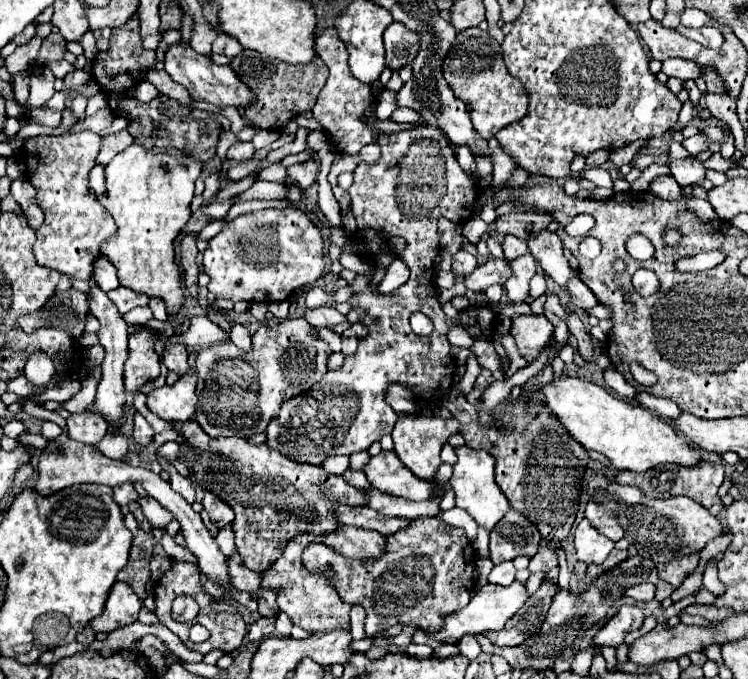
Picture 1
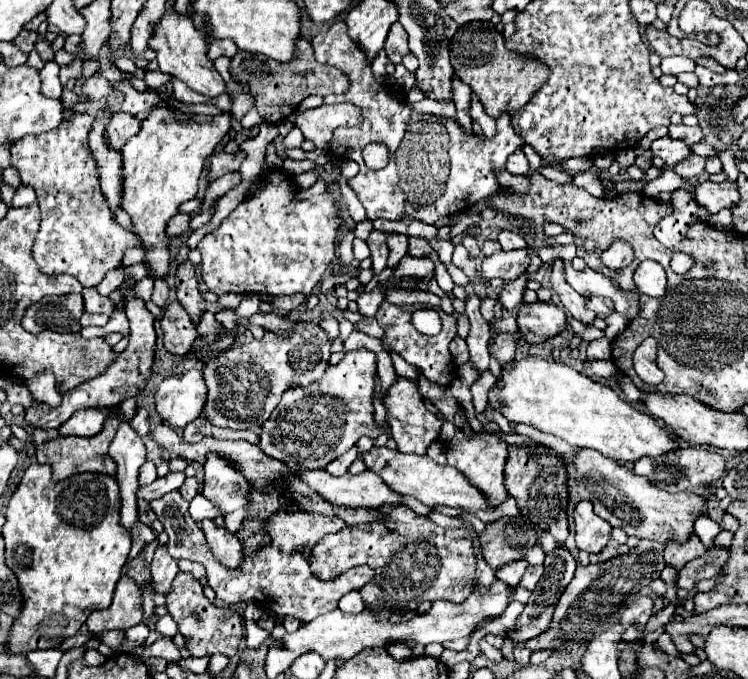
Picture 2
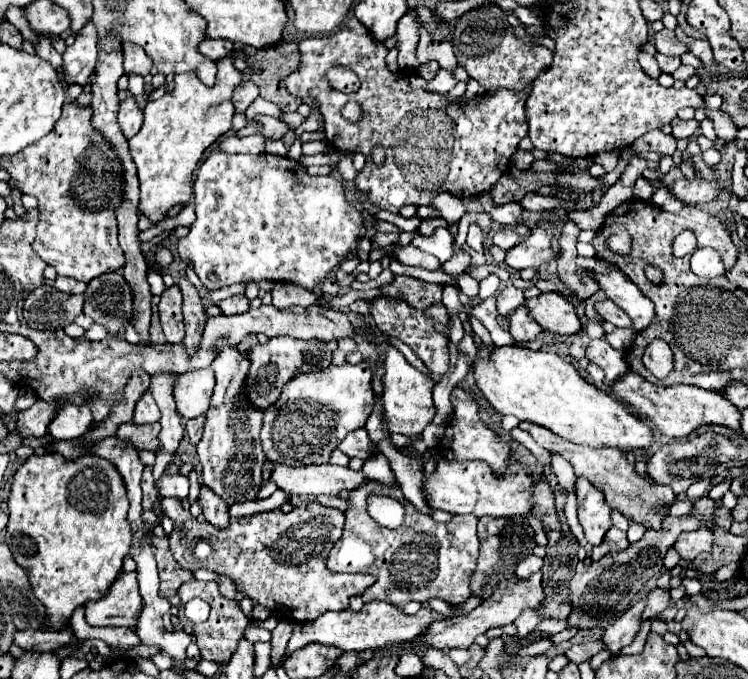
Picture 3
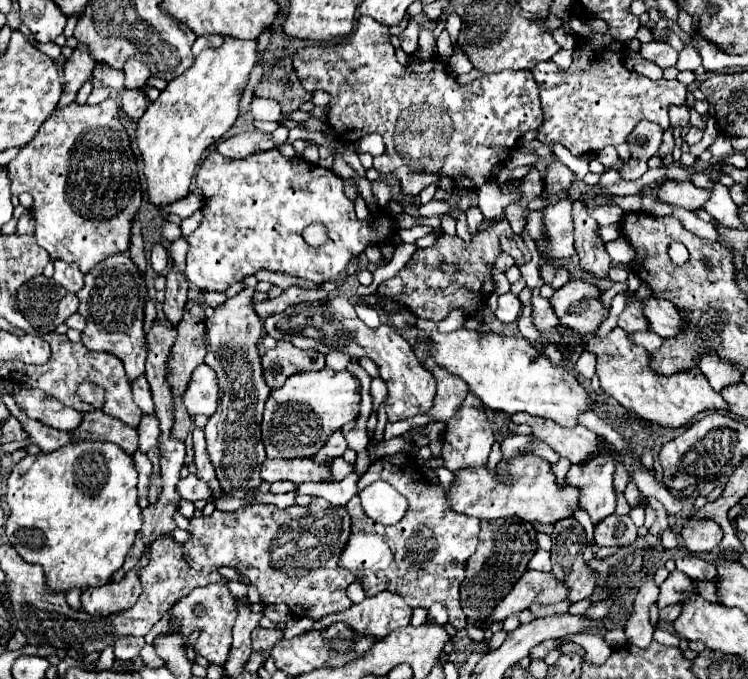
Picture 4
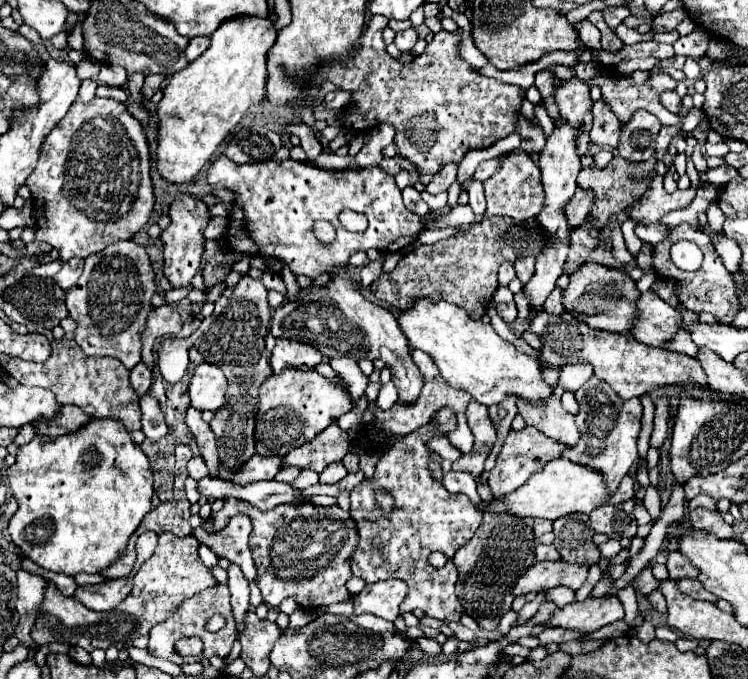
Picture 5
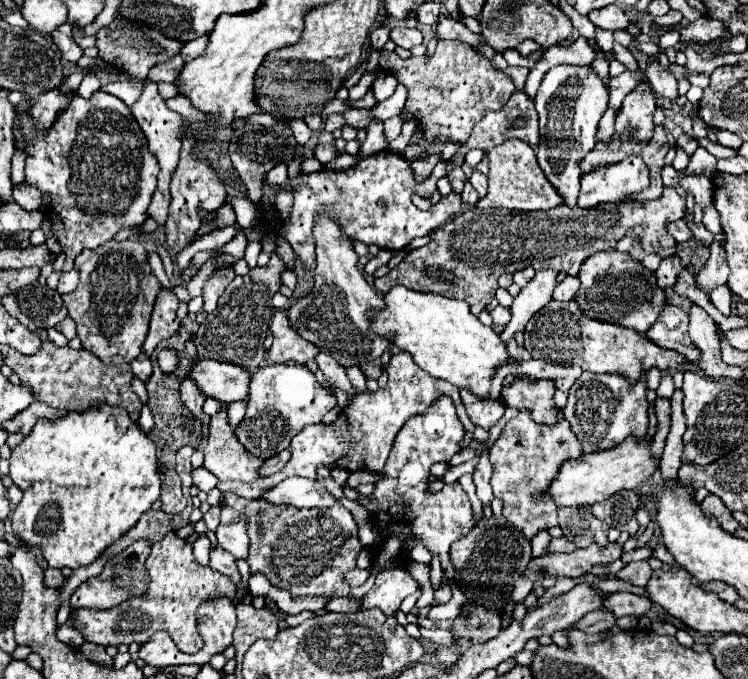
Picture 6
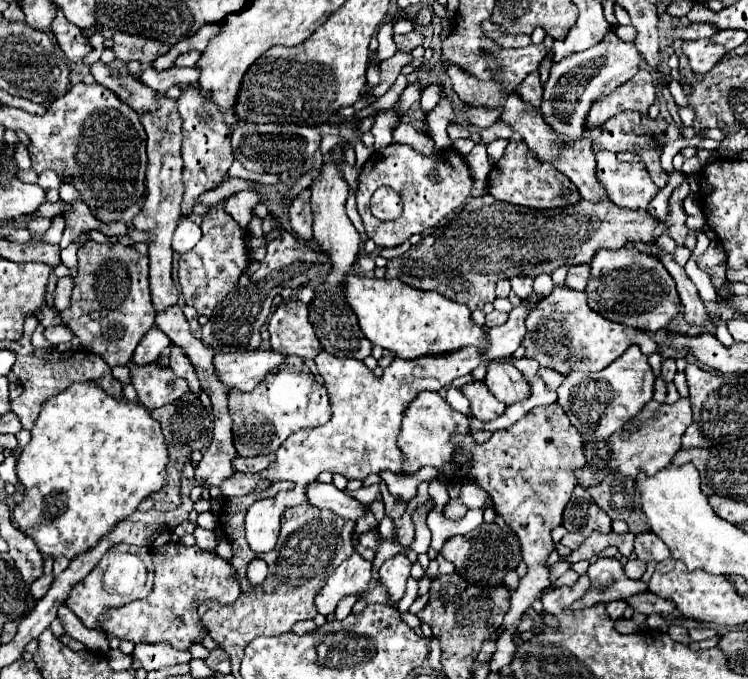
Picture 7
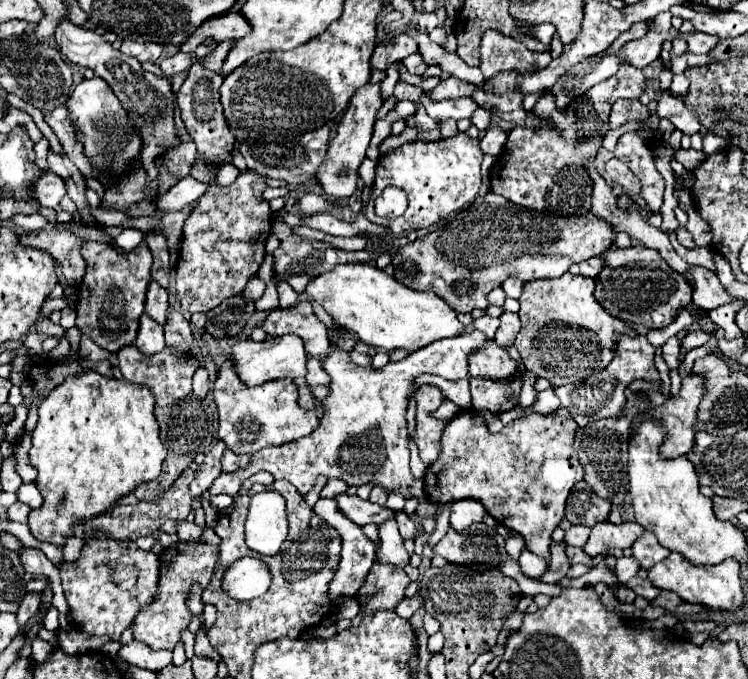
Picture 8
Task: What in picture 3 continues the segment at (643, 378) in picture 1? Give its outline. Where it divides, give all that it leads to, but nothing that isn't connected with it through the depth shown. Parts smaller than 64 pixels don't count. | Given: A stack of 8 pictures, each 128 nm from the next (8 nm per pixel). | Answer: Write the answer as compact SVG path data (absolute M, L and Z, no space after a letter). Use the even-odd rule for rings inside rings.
M660 338L652 340L652 342L646 346L644 354L642 354L642 364L644 364L656 378L660 378L660 380L666 378L668 372L672 370L672 350L670 350L670 346L668 346L664 340L660 340Z

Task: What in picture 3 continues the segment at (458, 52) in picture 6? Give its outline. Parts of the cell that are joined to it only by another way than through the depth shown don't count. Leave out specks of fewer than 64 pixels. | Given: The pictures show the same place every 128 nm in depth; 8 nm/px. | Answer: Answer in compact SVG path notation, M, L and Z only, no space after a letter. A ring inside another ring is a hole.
M354 16L332 34L302 40L300 52L300 70L286 78L286 88L298 98L310 96L320 104L328 142L336 150L356 150L360 154L370 152L376 144L386 148L388 158L384 166L374 166L372 160L366 158L364 170L354 178L356 190L382 210L396 214L402 204L430 206L430 196L440 192L448 192L460 200L490 192L510 168L512 154L528 134L524 126L524 102L530 88L524 90L524 94L498 90L496 94L478 96L468 102L464 110L460 110L458 104L448 106L442 102L440 94L428 94L424 90L428 82L414 76L414 72L388 72L384 64L388 48L376 44ZM334 66L356 72L360 90L354 94L330 90L328 82L324 82L324 74ZM346 100L360 102L364 112L360 122L352 124L340 116Z

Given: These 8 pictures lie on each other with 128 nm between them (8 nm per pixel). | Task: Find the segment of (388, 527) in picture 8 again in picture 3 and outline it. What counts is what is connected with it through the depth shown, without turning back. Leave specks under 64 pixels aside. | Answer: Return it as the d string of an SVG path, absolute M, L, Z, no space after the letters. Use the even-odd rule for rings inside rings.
M374 600L374 602L368 602L360 612L354 612L354 610L346 608L346 610L322 614L320 618L316 618L312 622L298 622L294 626L292 638L288 642L288 648L286 648L284 656L282 656L282 660L286 656L290 656L292 652L296 652L296 650L300 650L300 648L304 648L306 644L312 644L312 642L324 644L324 646L332 646L332 648L338 648L342 652L360 652L360 650L366 650L366 648L400 646L400 644L406 644L406 642L416 640L422 634L426 634L430 624L434 624L438 620L446 620L446 618L456 618L460 614L462 612L454 612L450 616L444 616L444 614L434 612L430 608L421 607L416 615L404 616L400 608L396 608L396 606L388 604L388 602Z

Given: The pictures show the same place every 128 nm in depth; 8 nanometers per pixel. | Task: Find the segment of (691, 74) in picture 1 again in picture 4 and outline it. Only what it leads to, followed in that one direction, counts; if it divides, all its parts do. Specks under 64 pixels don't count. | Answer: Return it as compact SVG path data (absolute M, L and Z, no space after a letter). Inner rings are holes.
M664 42L642 44L640 54L642 54L646 60L654 62L656 66L660 66L662 70L666 70L666 68L670 68L670 66L676 66L676 60L678 60L678 52L676 52L672 46L664 44Z

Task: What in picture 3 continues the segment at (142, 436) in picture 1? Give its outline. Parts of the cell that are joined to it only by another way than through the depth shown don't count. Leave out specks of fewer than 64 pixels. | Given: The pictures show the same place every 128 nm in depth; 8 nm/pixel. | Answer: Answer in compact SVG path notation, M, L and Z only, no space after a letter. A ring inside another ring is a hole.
M144 394L144 398L140 398L140 402L136 404L134 410L134 424L142 426L142 424L152 424L160 420L160 410L152 398L152 394Z

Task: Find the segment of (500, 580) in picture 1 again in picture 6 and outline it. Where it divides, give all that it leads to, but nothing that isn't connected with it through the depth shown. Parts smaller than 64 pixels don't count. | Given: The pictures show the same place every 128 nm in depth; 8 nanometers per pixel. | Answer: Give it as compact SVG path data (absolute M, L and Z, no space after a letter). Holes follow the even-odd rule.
M552 538L548 544L548 552L574 552L576 548L566 538Z

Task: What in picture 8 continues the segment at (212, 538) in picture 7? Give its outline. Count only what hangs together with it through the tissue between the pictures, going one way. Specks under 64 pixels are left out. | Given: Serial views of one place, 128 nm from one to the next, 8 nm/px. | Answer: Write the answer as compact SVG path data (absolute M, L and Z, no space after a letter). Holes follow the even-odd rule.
M178 522L178 538L184 542L198 542L202 538L202 528L194 522Z

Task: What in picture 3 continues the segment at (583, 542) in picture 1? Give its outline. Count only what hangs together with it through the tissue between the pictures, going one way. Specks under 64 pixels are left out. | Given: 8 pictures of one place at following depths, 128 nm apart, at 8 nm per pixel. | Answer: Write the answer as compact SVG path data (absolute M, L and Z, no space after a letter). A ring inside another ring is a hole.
M576 480L576 494L578 494L578 522L584 530L586 540L592 546L598 546L606 532L612 528L610 510L604 506L604 496L600 490L592 490L588 482Z

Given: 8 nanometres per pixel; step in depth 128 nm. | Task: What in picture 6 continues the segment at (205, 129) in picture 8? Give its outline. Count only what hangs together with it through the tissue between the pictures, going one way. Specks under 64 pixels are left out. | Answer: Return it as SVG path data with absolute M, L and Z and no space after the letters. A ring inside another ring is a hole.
M186 136L184 148L180 152L178 168L170 182L172 202L170 202L170 210L168 210L168 220L164 224L164 234L166 234L166 244L170 246L172 254L180 254L186 246L190 246L194 242L194 238L202 226L202 216L200 216L198 208L206 210L208 214L214 214L224 204L224 196L226 196L224 186L218 180L216 172L206 162L196 160L194 146L196 146L196 142L192 140L192 136Z

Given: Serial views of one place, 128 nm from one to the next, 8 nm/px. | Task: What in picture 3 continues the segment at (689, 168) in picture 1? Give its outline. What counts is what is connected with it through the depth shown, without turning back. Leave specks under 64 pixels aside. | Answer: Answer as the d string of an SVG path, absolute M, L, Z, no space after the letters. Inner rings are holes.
M652 130L644 134L644 138L638 138L632 144L634 152L656 152L660 156L672 156L676 152L676 138L670 134L664 134L662 130Z

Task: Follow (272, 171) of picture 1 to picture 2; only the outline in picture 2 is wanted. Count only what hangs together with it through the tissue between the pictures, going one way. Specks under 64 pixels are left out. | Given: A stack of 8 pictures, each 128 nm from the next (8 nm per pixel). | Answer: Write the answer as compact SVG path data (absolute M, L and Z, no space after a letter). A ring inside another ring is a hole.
M240 172L228 173L210 184L202 199L202 208L198 213L209 210L214 203L214 197L219 197L235 188L242 180Z

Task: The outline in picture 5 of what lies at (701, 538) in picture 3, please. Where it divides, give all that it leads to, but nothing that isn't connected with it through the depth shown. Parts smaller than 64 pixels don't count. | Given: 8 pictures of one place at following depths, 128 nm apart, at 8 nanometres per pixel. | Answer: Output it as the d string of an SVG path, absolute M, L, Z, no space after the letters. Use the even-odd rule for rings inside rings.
M708 508L690 510L690 524L694 530L702 530L720 540L732 538L732 526L726 524L716 510L708 510Z

